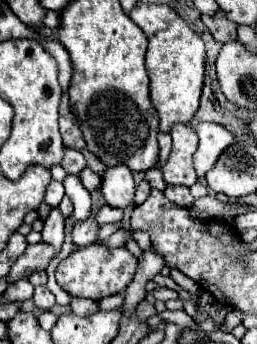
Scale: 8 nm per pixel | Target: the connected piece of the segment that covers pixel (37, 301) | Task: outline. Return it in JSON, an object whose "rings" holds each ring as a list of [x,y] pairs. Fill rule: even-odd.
{"rings":[[[36,286],[32,302],[34,302],[34,306],[36,306],[36,308],[40,308],[40,310],[50,310],[50,308],[56,304],[54,294],[52,294],[46,286]]]}

